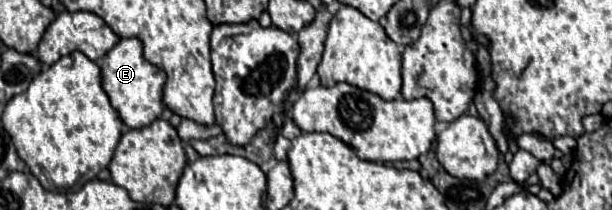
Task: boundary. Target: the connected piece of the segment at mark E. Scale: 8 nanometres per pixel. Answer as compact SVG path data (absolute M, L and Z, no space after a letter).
M120 39L104 57L102 57L102 85L104 91L112 103L112 107L120 113L120 119L130 129L140 129L150 125L154 119L158 119L164 111L162 91L166 83L166 73L144 59L142 41L132 39Z

